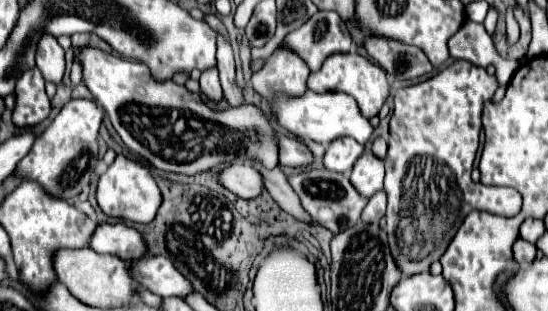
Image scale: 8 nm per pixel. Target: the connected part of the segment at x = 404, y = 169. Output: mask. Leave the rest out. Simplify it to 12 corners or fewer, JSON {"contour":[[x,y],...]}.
{"contour":[[455,60],[395,92],[389,248],[429,270],[471,210],[521,210],[471,180],[497,78]]}

